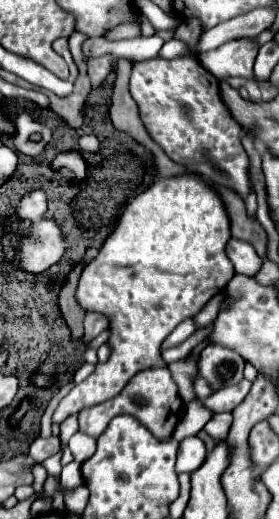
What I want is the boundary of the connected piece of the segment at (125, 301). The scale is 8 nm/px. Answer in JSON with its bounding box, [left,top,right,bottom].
[53,172,235,424]

